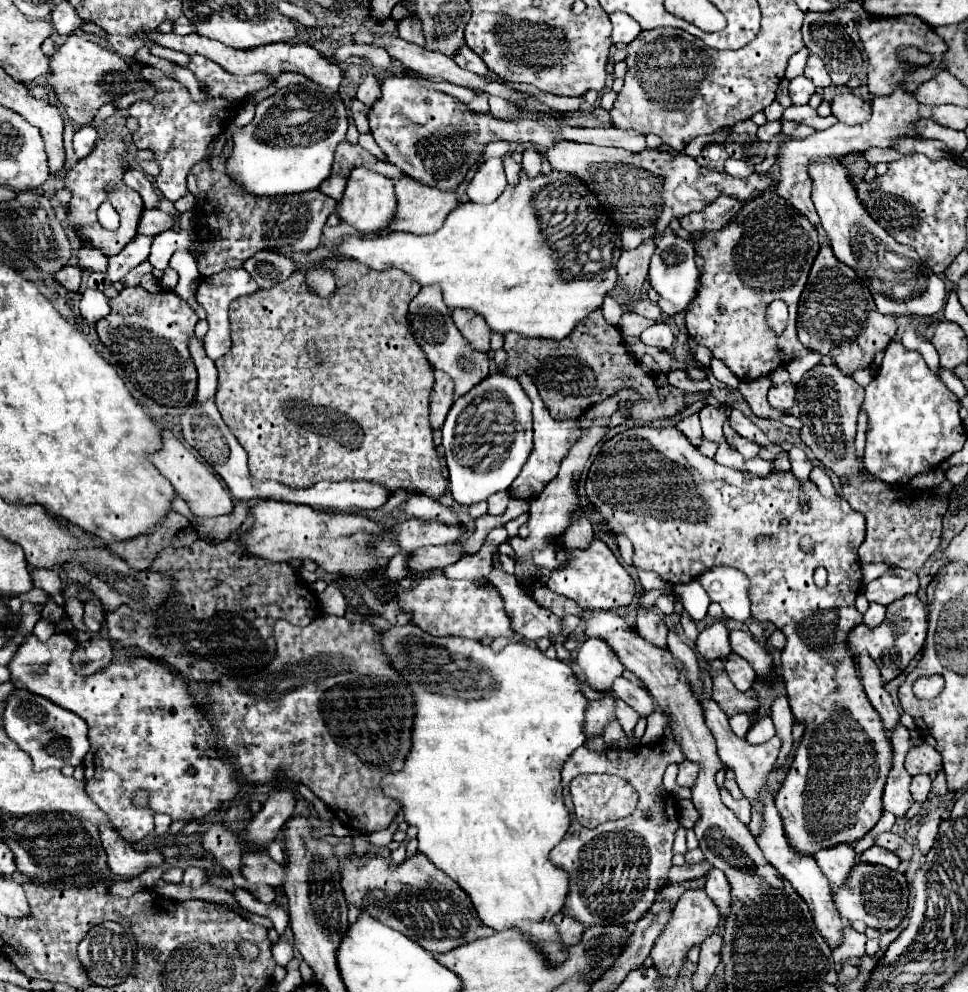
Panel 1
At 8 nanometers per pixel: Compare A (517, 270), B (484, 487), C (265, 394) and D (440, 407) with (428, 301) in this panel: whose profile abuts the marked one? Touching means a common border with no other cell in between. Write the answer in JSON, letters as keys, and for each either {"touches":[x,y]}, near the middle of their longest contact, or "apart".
{"A":{"touches":[441,295]},"B":{"touches":[473,387]},"C":{"touches":[413,334]},"D":{"touches":[449,377]}}

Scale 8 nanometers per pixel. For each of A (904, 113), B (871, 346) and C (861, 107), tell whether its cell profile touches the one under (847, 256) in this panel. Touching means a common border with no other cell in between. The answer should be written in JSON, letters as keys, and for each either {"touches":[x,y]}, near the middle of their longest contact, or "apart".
{"A":{"touches":[812,183]},"B":{"touches":[861,281]},"C":"apart"}

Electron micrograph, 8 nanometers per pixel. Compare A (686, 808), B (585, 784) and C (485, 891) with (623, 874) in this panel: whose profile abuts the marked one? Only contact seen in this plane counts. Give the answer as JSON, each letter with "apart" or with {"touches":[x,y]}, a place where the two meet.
{"A":{"touches":[678,811]},"B":{"touches":[609,820]},"C":{"touches":[567,828]}}

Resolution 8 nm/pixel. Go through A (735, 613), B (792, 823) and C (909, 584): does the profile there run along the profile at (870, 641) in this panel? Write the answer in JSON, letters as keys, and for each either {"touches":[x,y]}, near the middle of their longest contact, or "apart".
{"A":"apart","B":{"touches":[848,641]},"C":{"touches":[901,597]}}

